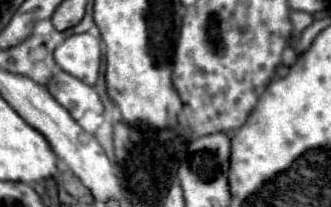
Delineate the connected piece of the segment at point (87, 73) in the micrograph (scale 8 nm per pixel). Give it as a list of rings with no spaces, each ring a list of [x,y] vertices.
[[[88,33],[72,35],[54,51],[54,59],[66,73],[94,85],[100,73],[102,47],[100,41]]]

